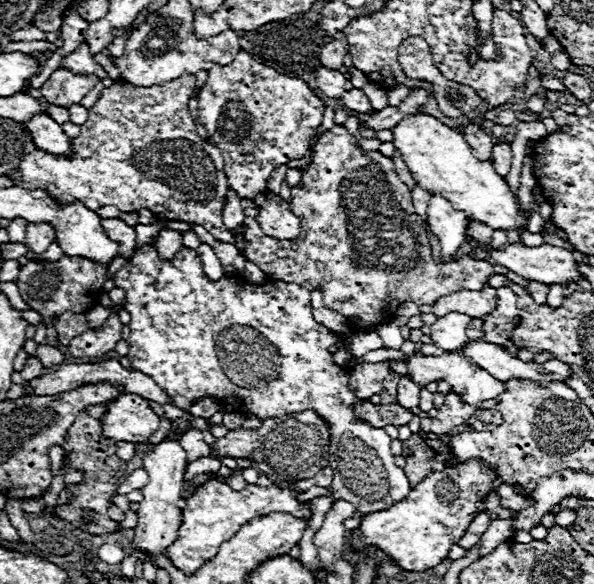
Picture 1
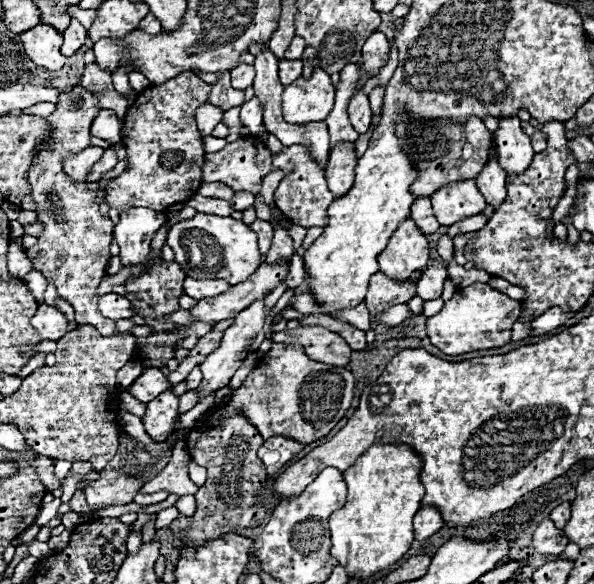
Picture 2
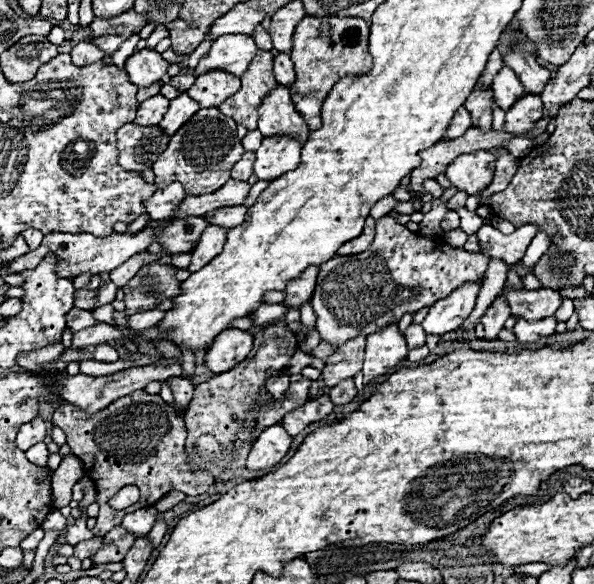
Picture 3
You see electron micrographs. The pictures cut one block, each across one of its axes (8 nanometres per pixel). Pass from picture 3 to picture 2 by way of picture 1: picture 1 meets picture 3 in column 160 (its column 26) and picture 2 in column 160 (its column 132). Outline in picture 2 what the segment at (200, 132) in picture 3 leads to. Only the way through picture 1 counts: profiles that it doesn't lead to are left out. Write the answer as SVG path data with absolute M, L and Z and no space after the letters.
M182 72L178 78L160 86L142 90L128 108L122 122L122 142L126 146L126 170L106 186L106 202L118 212L130 206L164 212L172 204L190 200L202 186L204 148L196 128L196 110L208 102L210 84L194 72Z

